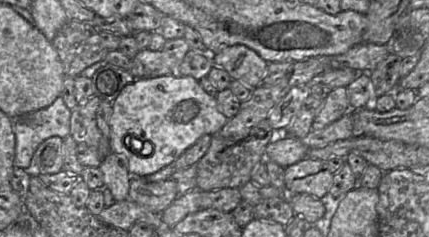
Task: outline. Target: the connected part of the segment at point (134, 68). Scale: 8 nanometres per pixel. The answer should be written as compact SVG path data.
M184 38L166 40L159 51L141 50L129 61L128 72L136 79L155 78L159 76L180 77L179 68L190 50Z

